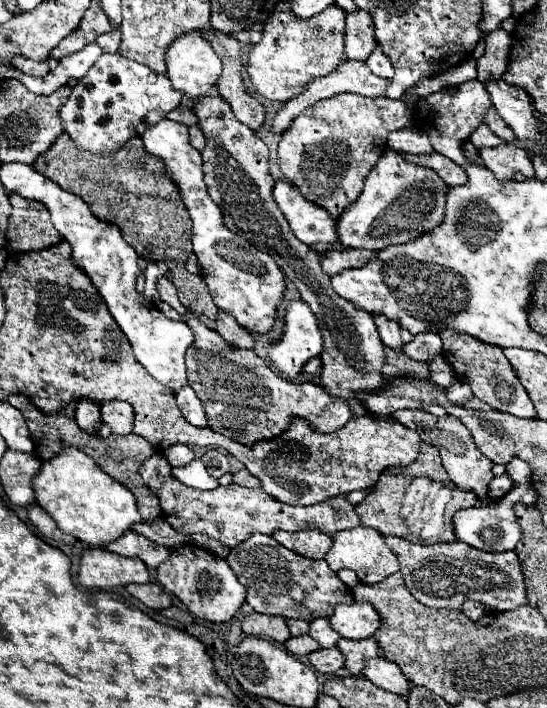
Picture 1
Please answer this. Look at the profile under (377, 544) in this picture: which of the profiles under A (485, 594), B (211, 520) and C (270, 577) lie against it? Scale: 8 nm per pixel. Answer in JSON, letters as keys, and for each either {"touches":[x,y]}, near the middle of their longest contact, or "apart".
{"A":{"touches":[393,553]},"B":{"touches":[345,529]},"C":{"touches":[329,566]}}

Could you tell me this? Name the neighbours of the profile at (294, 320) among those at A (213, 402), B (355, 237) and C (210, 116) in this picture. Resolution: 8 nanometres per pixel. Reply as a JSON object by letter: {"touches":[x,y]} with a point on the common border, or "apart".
{"A":{"touches":[280,375]},"B":"apart","C":{"touches":[317,321]}}

